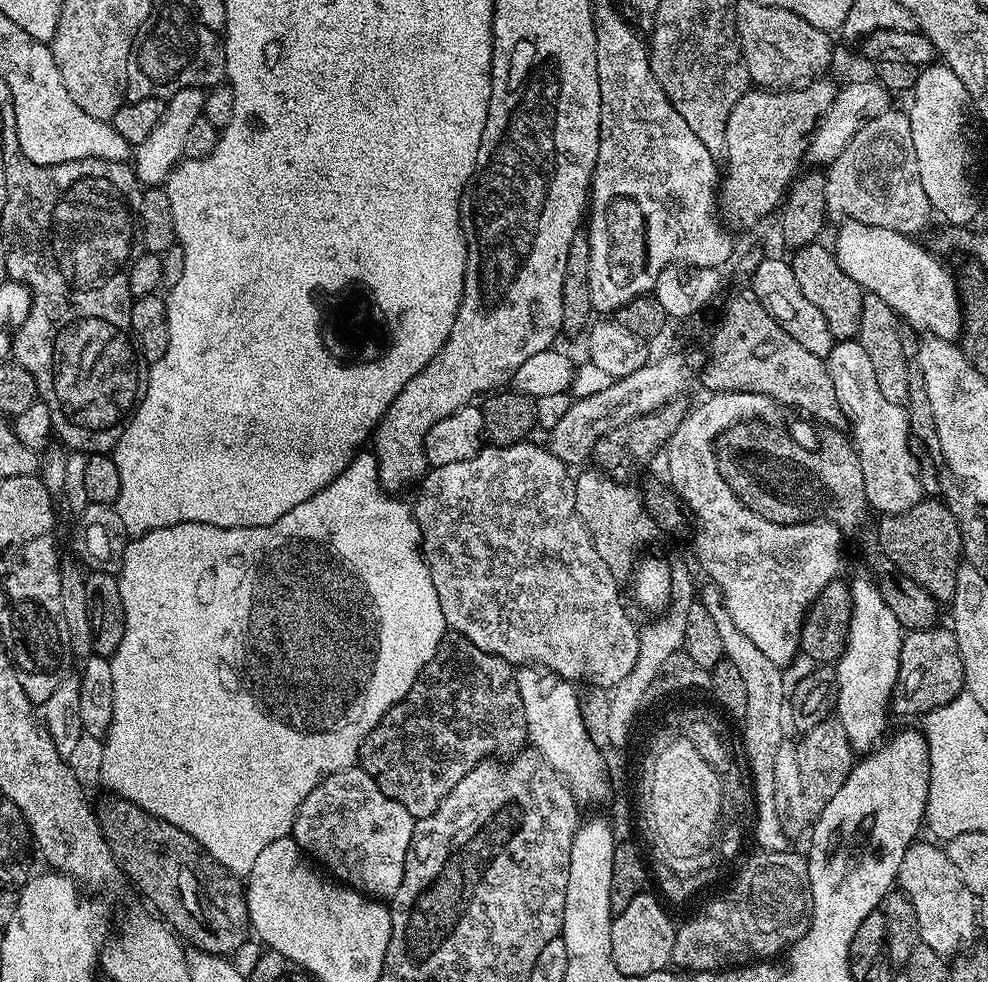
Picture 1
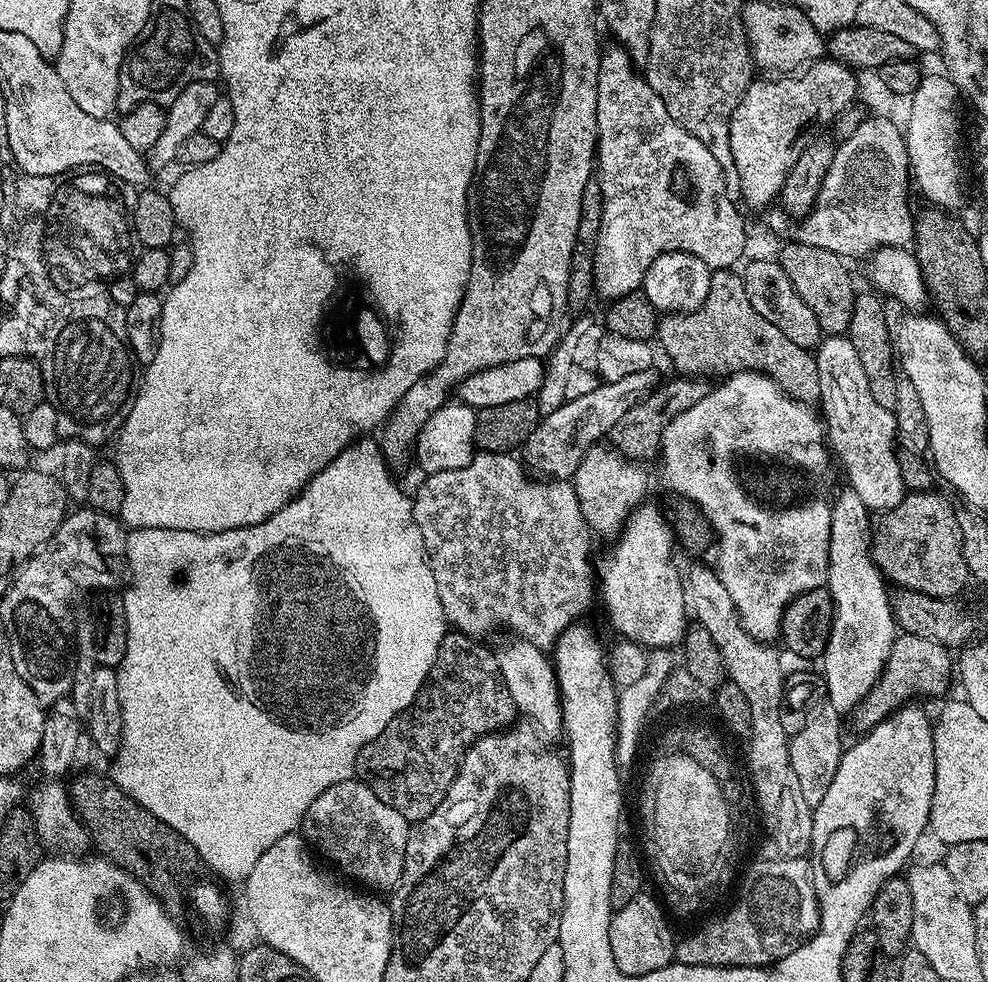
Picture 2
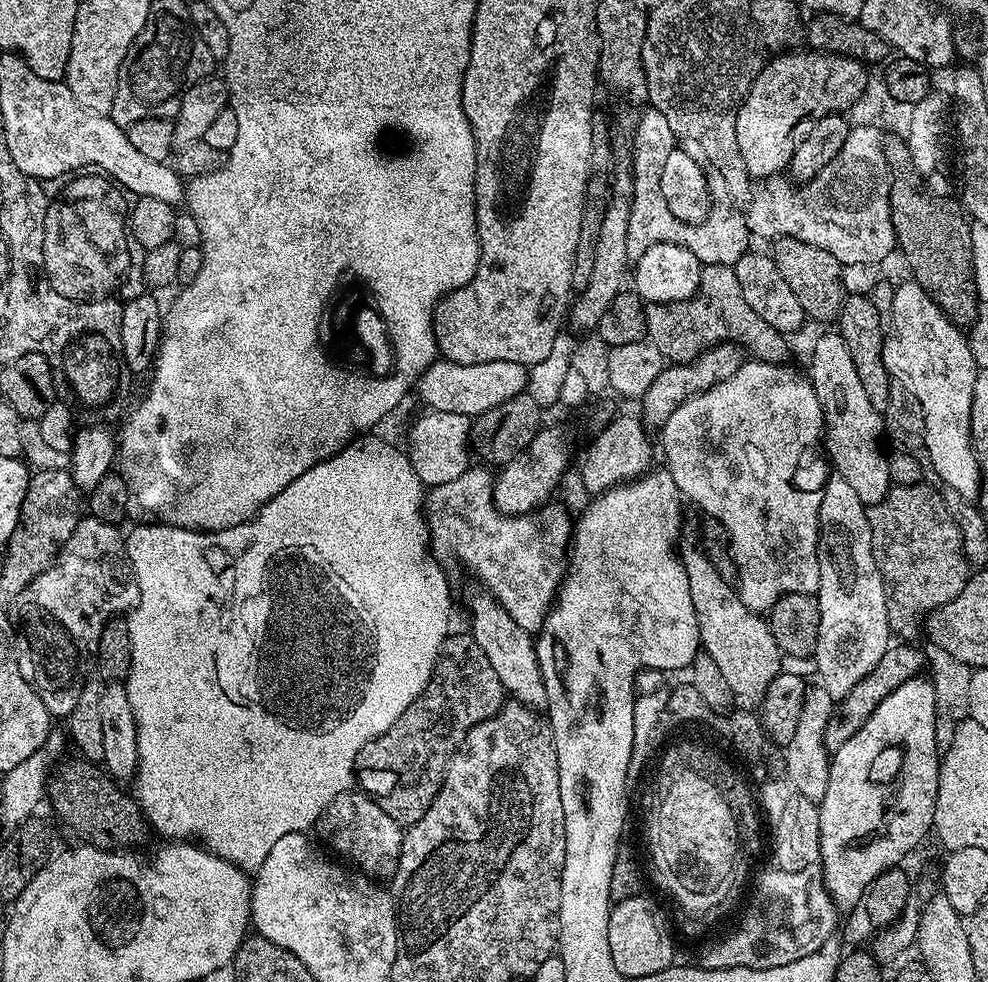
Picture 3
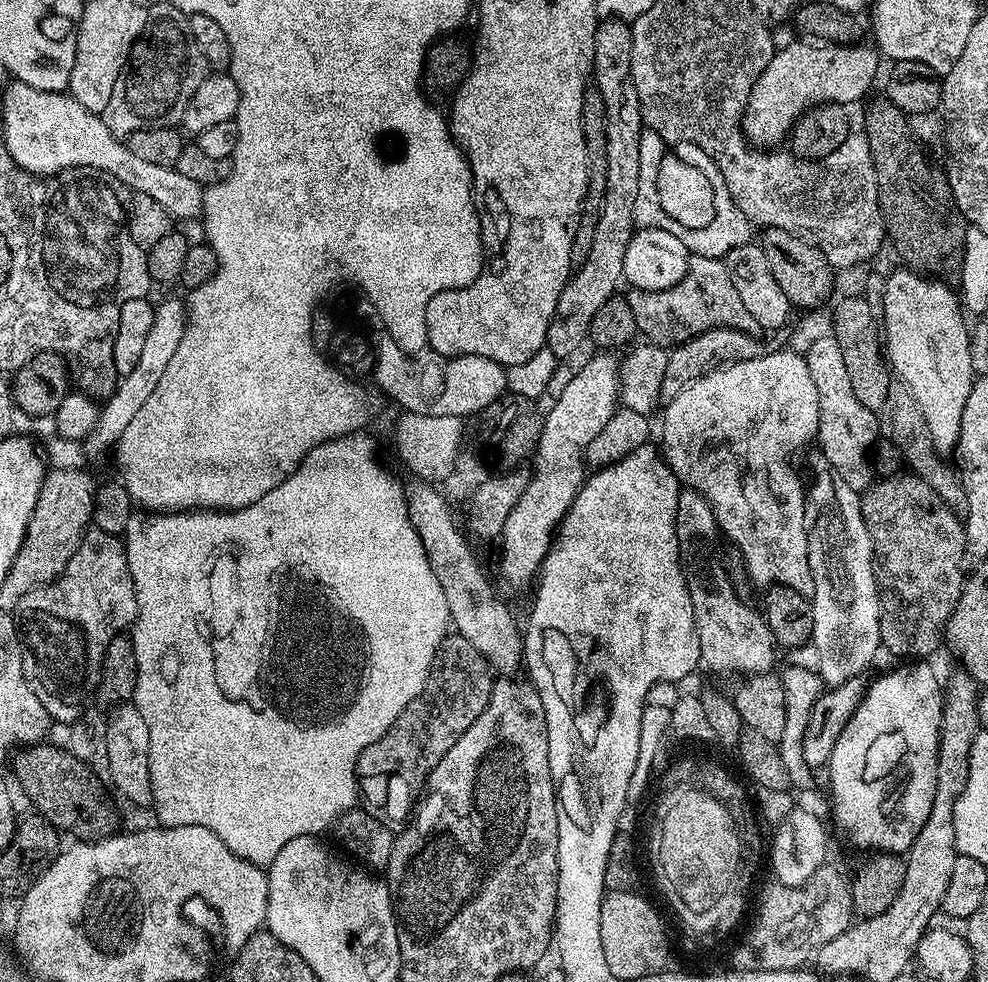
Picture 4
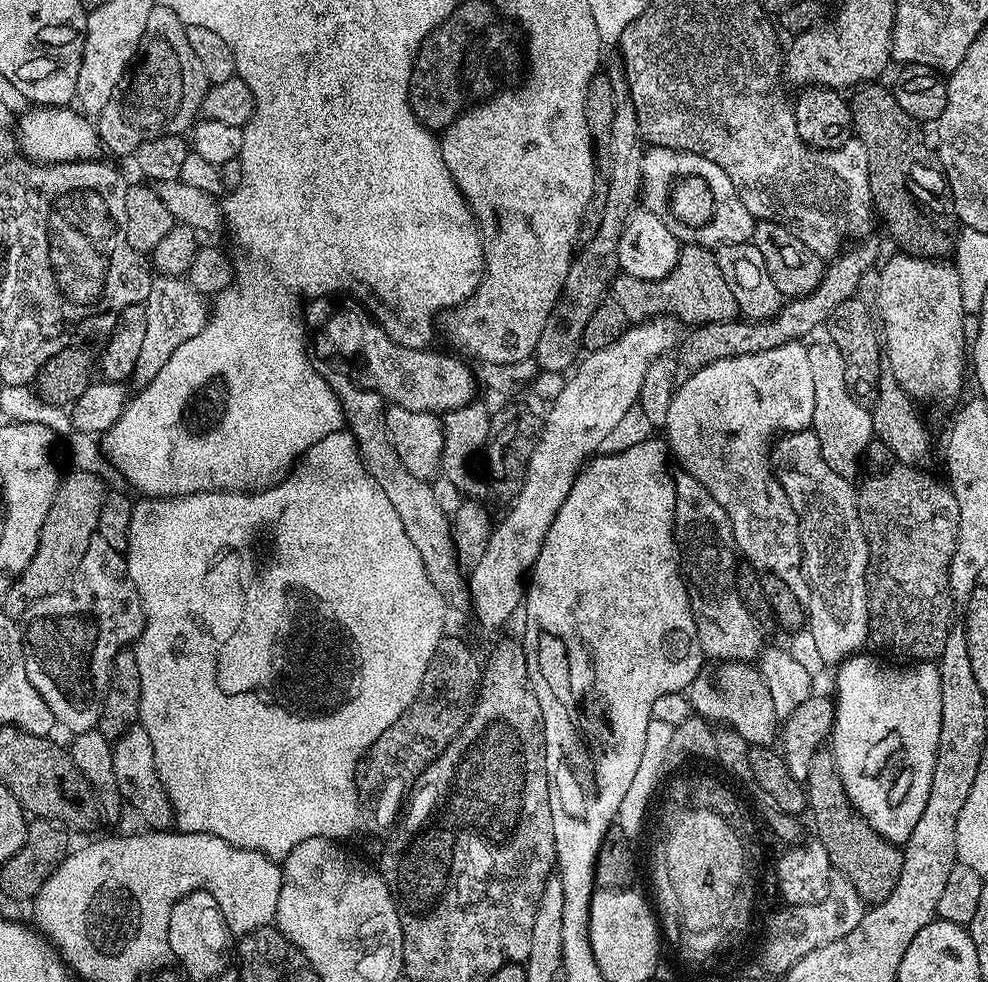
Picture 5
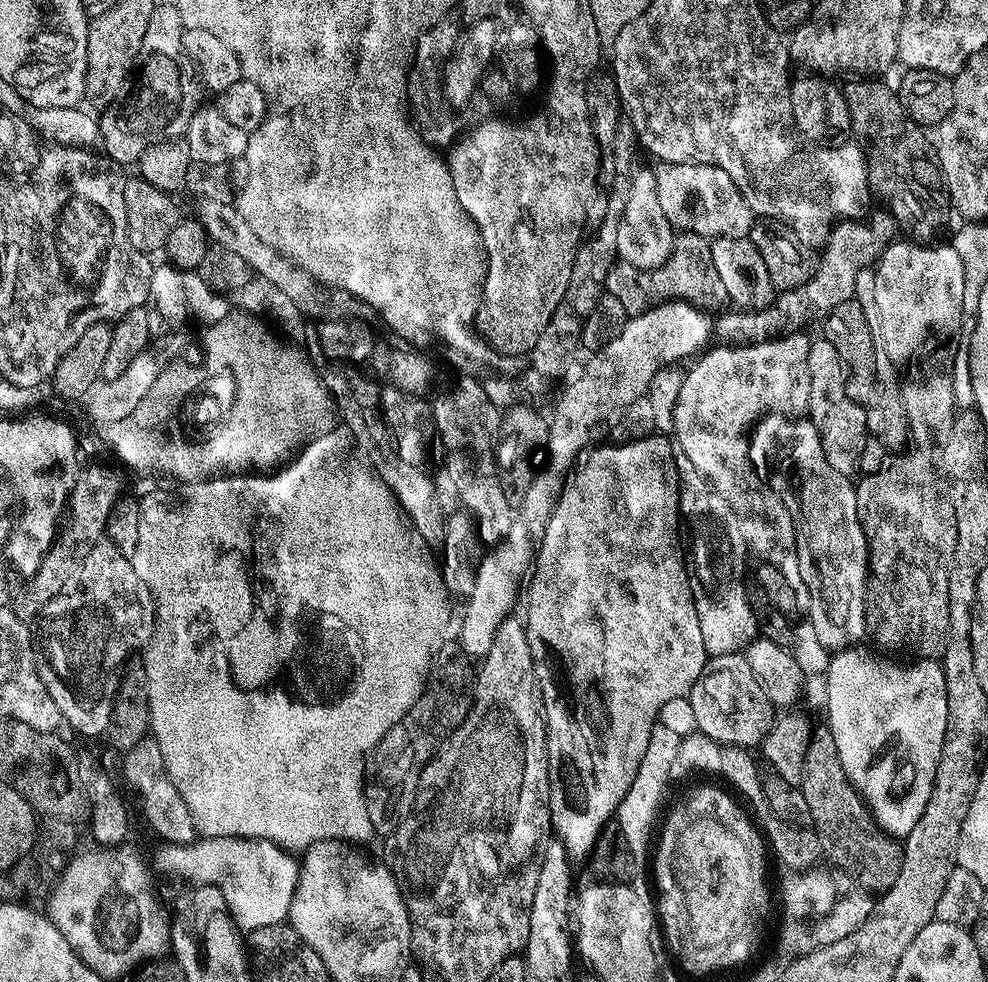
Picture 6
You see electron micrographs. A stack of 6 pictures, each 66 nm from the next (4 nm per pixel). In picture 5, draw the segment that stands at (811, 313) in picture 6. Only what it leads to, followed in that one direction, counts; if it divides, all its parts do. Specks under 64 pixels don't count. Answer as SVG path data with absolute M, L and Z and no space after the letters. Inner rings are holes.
M866 249L857 252L845 251L825 267L822 282L809 296L789 299L775 316L769 320L749 322L744 318L702 324L691 329L692 332L680 344L678 368L681 373L691 374L718 362L722 358L738 358L742 354L762 354L762 350L774 350L774 346L786 346L803 341L816 327L827 325L830 314L834 314L842 302L853 299L862 287L864 276L873 267L876 256Z

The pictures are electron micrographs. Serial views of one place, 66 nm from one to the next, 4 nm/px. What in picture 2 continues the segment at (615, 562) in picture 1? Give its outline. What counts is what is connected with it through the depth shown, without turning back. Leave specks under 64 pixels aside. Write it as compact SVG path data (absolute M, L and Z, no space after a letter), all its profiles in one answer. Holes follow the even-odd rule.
M608 442L596 443L586 450L585 458L579 463L577 472L571 476L570 483L578 494L578 506L582 506L584 521L592 529L597 537L612 536L619 537L624 531L624 523L628 521L628 516L635 508L639 508L645 503L648 492L648 472L644 469L643 463L637 462L631 455L619 452L616 448L611 448Z

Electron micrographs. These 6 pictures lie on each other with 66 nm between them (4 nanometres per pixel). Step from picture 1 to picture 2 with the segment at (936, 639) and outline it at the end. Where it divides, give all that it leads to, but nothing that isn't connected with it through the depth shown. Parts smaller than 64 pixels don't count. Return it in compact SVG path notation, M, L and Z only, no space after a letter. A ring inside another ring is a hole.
M903 634L897 635L896 641L890 646L890 654L886 658L886 666L870 690L866 698L851 713L852 728L856 734L869 732L878 722L882 722L906 702L912 702L915 696L940 696L954 680L954 656L949 649L943 648L938 642L927 638L914 638Z

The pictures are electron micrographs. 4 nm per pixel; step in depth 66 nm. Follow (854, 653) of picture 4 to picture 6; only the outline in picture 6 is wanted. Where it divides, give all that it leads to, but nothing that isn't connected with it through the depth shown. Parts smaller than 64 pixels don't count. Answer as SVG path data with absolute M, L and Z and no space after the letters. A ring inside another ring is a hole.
M775 414L763 417L750 433L748 459L756 466L768 463L767 483L784 501L796 526L798 566L810 594L806 612L817 642L831 650L859 645L866 636L864 590L868 583L868 543L858 518L853 481L826 462L818 430L808 418Z

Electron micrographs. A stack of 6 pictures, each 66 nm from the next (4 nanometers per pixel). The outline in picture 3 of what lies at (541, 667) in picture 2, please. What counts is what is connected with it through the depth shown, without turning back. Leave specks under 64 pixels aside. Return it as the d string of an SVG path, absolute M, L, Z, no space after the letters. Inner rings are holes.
M484 590L469 602L468 612L472 615L470 635L478 646L482 646L482 654L486 654L490 666L494 666L494 674L498 674L498 682L502 682L505 693L528 708L543 709L548 703L548 695L538 666L533 633L522 630L522 626L506 614L504 607Z

